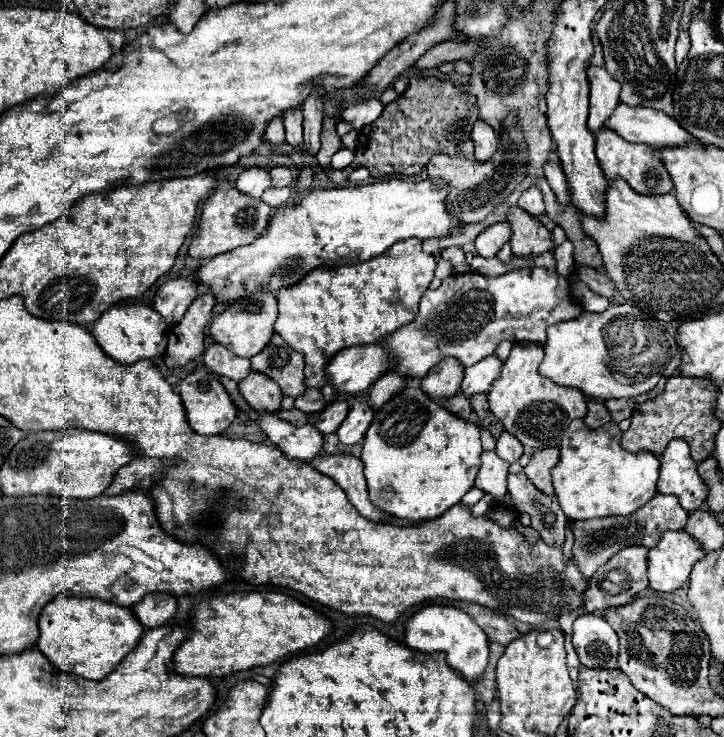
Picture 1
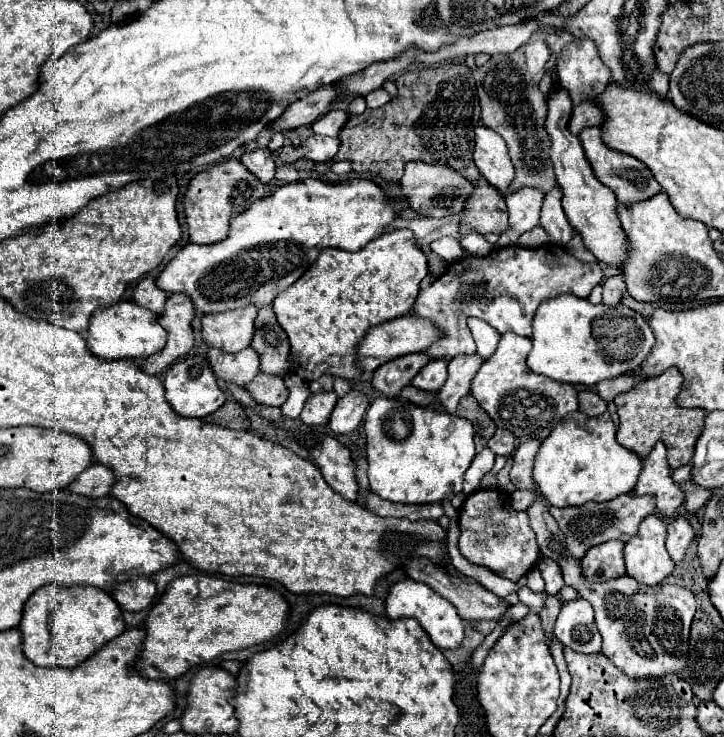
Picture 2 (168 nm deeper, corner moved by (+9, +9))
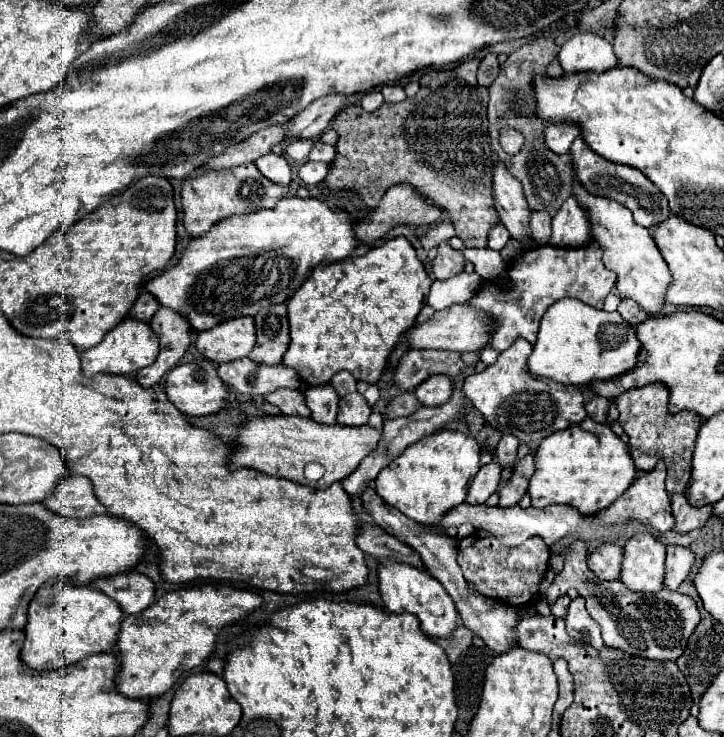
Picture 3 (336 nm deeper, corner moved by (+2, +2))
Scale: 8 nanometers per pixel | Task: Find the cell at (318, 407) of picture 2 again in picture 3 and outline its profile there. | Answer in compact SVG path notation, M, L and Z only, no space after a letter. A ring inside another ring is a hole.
M314 386L308 388L306 392L306 402L312 412L312 420L318 424L334 424L336 422L336 412L338 412L338 394L334 388L326 386Z

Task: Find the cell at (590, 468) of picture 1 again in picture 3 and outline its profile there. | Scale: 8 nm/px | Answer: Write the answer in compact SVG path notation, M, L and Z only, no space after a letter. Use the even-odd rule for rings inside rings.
M586 418L578 426L570 426L540 442L536 450L536 472L530 478L528 494L534 508L550 504L568 504L582 514L606 510L636 480L636 468L628 446L610 430L608 424Z

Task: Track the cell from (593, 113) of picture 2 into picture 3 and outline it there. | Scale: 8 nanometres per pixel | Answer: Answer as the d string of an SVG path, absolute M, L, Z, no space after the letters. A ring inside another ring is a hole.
M558 122L546 128L546 142L556 154L566 154L578 136L582 136L582 128L574 122Z

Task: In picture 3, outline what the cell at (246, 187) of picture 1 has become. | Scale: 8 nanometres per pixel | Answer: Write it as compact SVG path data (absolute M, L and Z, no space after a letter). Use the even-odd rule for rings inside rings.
M270 152L262 158L258 158L254 164L268 180L272 180L276 184L290 184L290 180L292 180L292 170L290 170L290 164L284 160L284 156L276 156Z

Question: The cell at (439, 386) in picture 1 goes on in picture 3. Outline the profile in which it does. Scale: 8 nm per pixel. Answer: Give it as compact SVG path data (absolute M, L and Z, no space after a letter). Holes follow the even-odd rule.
M430 376L414 390L414 394L424 406L440 406L450 398L452 382L448 376Z

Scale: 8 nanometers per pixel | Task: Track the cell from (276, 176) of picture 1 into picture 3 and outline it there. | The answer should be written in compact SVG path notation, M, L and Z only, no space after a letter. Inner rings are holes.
M320 140L314 142L314 146L312 146L310 154L308 154L308 160L314 160L314 162L328 162L328 164L330 164L334 158L336 158L334 146L324 144L324 142L320 142Z

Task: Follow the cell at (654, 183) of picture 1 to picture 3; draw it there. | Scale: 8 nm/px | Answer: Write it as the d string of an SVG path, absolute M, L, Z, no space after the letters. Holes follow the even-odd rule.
M584 138L574 140L574 146L570 148L570 154L572 154L572 166L574 166L574 172L576 172L576 178L586 186L586 190L590 194L606 196L606 198L612 198L612 200L624 204L632 212L636 224L640 224L644 228L650 228L650 226L656 226L658 222L662 222L670 216L666 196L638 168L624 166L624 164L614 164L614 162L602 158L600 154L596 154L594 150L588 148Z

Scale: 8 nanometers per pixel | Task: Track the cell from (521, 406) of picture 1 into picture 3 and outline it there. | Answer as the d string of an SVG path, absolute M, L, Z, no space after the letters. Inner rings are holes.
M518 338L508 350L500 352L496 364L464 380L466 398L488 420L488 424L498 428L502 434L520 438L520 442L526 444L540 442L558 430L580 424L586 418L582 392L576 386L564 386L530 374L526 366L530 354L532 344L524 338Z

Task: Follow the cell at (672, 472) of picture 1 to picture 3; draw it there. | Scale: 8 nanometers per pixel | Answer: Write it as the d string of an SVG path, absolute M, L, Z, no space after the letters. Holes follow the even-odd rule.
M658 462L652 472L644 472L636 478L634 488L630 488L618 502L614 502L606 514L606 518L634 518L638 522L646 522L658 532L668 532L674 528L674 516L670 508L670 496L664 490L666 468L664 462Z

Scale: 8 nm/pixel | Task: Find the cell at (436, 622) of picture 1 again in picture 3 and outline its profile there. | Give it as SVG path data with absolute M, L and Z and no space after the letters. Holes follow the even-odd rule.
M380 562L378 582L384 606L394 614L416 614L420 620L420 628L430 638L452 638L452 632L458 626L458 610L444 590L444 586L432 578L430 574L422 574L422 570L414 570L412 566L402 566L400 562Z

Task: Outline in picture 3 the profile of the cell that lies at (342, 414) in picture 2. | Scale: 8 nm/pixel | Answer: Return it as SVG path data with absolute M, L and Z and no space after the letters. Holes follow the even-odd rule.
M346 394L340 398L338 408L338 424L342 426L364 426L372 414L372 408L368 402L358 394Z

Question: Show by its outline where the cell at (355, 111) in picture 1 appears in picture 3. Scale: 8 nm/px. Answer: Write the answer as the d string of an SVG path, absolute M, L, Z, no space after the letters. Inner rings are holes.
M384 86L382 96L384 96L384 102L388 102L388 104L396 104L396 102L406 100L406 94L404 94L402 86Z

